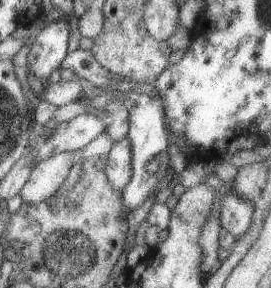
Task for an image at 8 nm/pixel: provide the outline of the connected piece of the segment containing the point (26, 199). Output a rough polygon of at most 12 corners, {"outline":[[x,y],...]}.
{"outline":[[80,151],[59,152],[37,162],[19,197],[36,204],[58,191]]}

